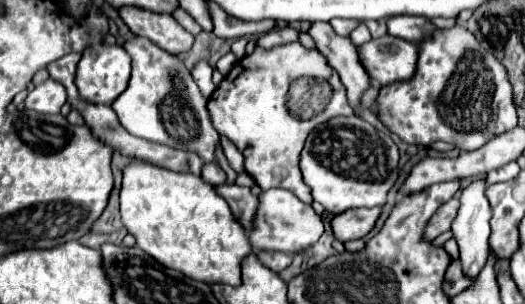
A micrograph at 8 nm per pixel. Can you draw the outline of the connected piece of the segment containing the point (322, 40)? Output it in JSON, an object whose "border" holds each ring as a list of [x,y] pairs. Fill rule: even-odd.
{"border":[[[316,22],[310,26],[308,34],[314,38],[320,54],[326,56],[328,64],[338,72],[340,82],[348,92],[350,106],[356,106],[360,94],[370,86],[368,74],[362,70],[356,54],[356,46],[350,38],[334,34],[334,28],[326,22]]]}

